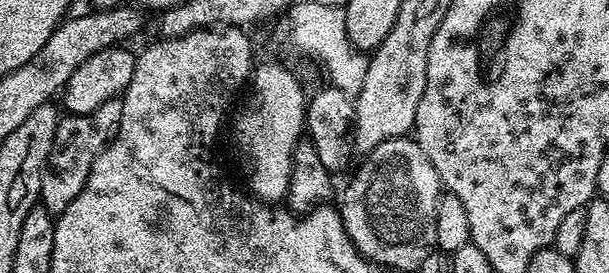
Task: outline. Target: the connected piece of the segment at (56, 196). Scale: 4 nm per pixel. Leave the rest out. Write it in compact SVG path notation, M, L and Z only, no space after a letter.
M112 97L107 99L107 103L103 103L103 107L95 107L95 111L69 113L58 120L55 143L51 143L49 163L41 176L39 201L47 207L47 211L60 215L67 211L67 207L71 207L75 195L83 191L83 183L87 183L87 175L91 175L95 159L113 140L119 127L119 119L123 119L123 103L121 97Z

